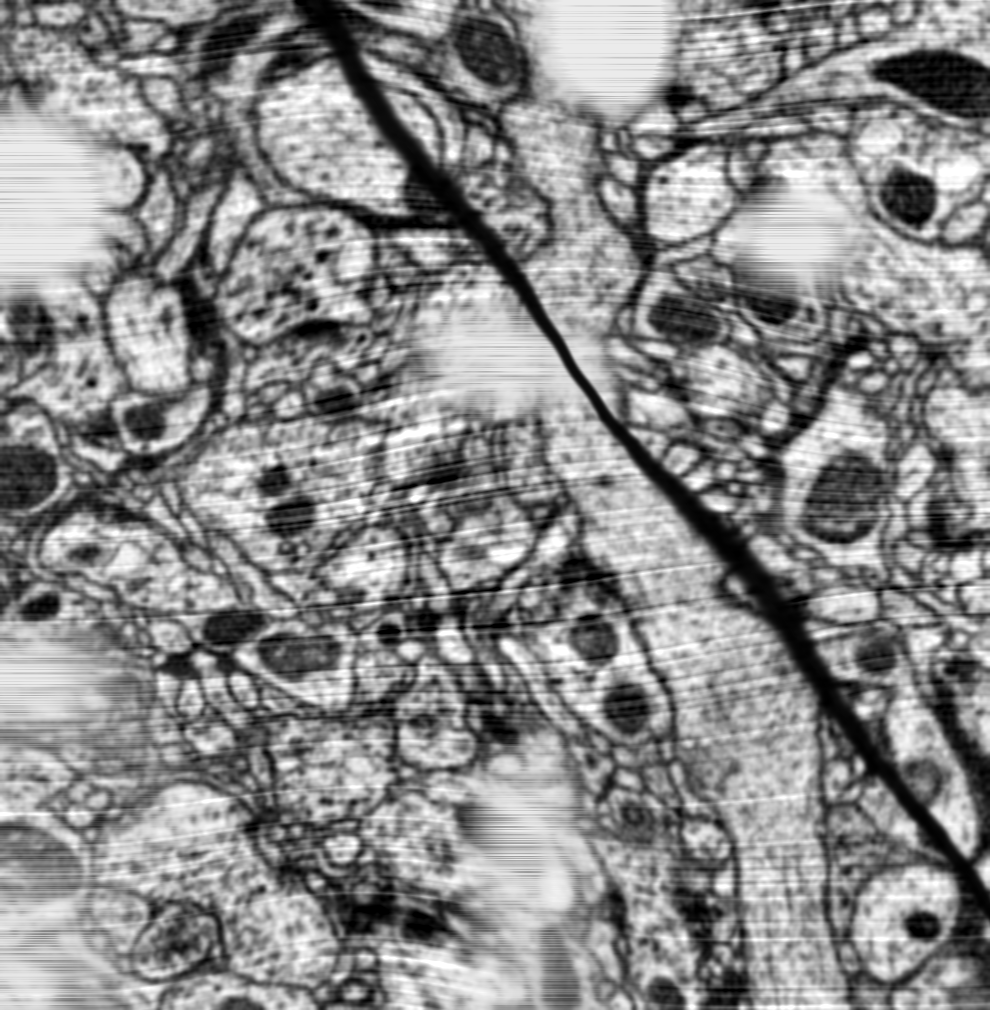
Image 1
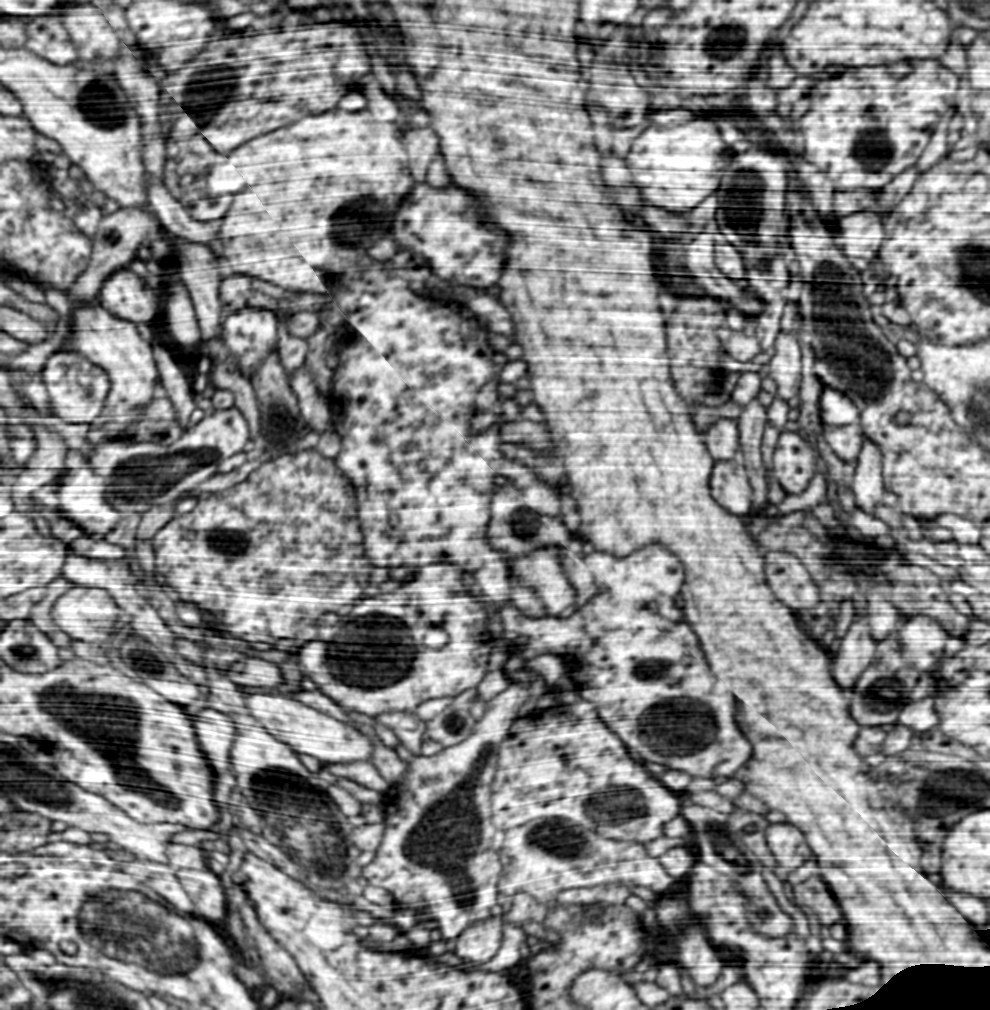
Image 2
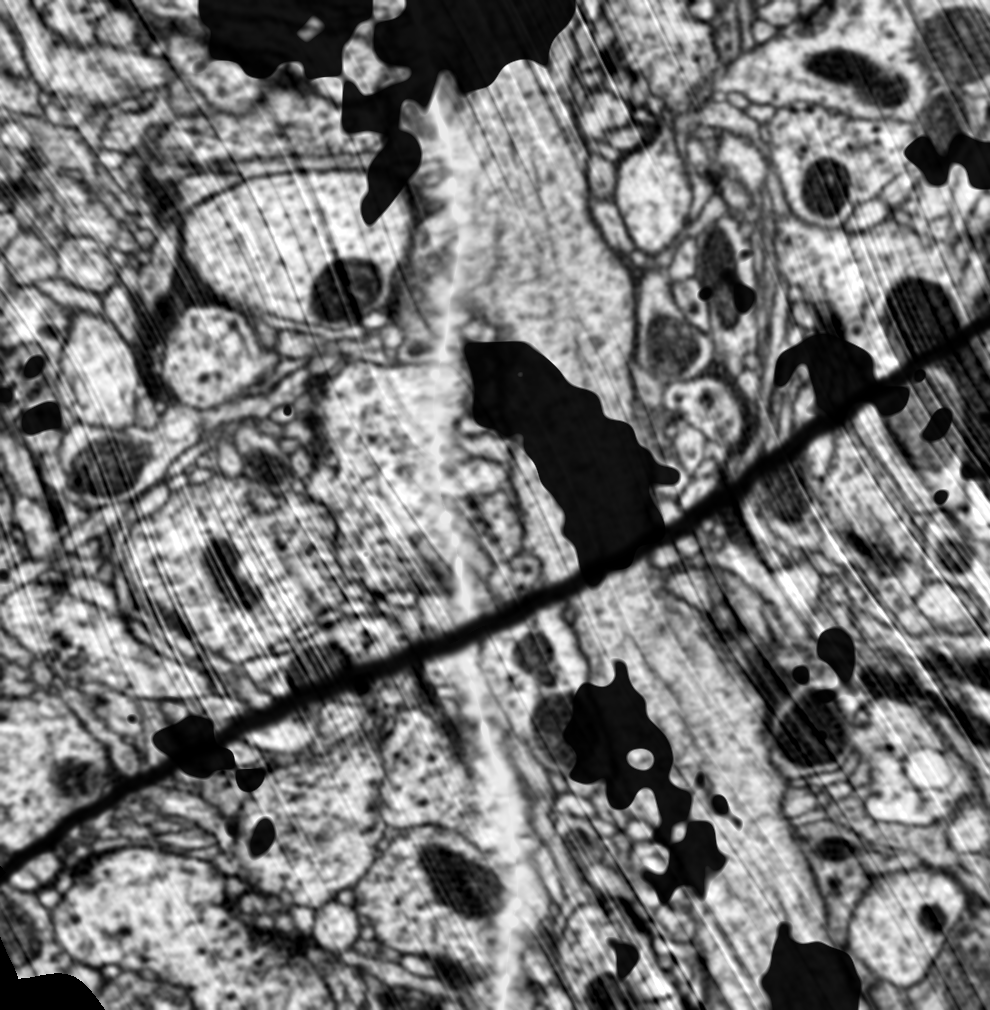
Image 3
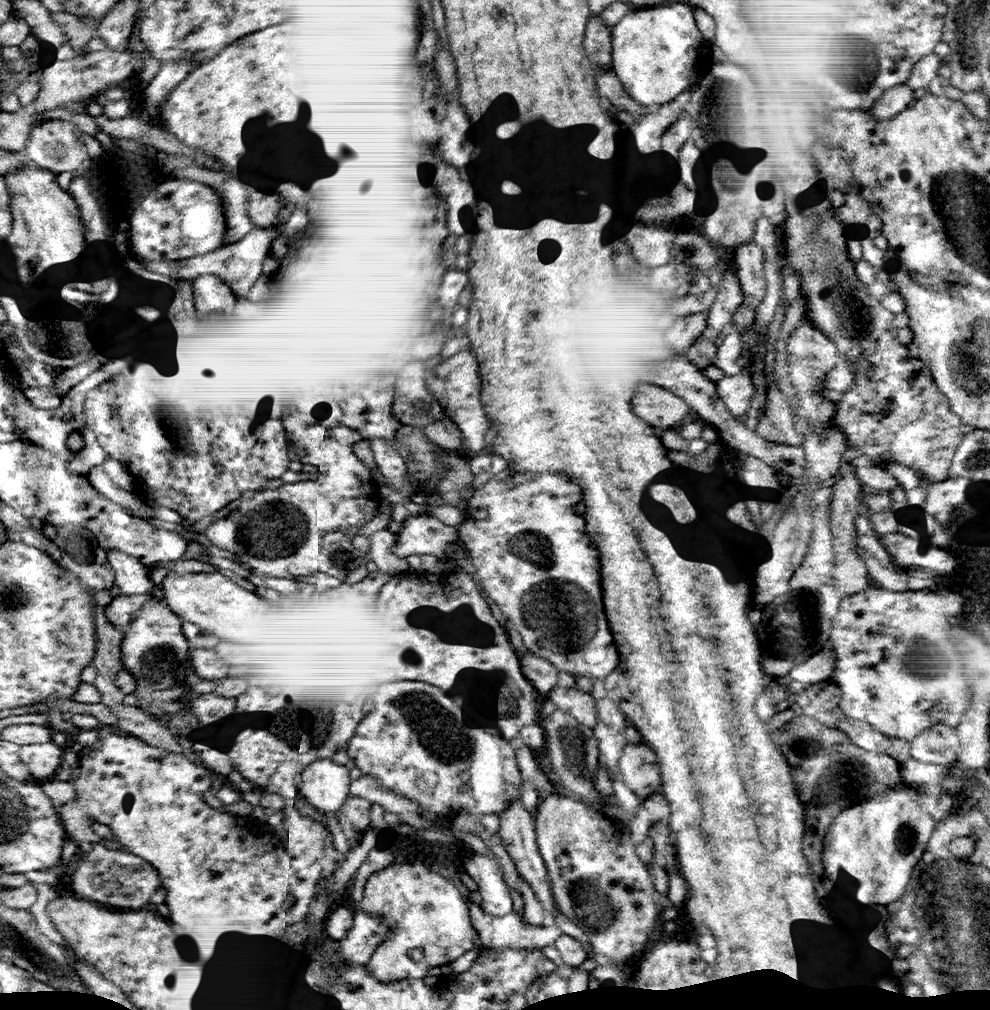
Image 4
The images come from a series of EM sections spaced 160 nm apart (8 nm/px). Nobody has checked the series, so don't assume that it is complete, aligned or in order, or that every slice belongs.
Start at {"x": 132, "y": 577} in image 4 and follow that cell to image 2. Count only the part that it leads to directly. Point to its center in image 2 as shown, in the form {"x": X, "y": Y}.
{"x": 113, "y": 574}

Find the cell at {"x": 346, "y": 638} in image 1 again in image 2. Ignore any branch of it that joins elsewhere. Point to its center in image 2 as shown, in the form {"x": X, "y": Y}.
{"x": 303, "y": 729}

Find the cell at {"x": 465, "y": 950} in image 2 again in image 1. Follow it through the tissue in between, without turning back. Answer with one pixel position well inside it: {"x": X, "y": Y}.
{"x": 344, "y": 848}

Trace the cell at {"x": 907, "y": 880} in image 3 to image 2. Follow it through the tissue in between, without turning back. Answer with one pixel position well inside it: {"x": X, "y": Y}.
{"x": 986, "y": 851}

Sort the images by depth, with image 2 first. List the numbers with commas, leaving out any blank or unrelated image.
2, 4, 3, 1

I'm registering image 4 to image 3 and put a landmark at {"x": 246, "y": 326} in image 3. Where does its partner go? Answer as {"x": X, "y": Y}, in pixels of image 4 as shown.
{"x": 224, "y": 193}

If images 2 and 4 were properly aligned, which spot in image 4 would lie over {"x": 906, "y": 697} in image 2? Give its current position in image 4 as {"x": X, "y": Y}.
{"x": 810, "y": 651}

